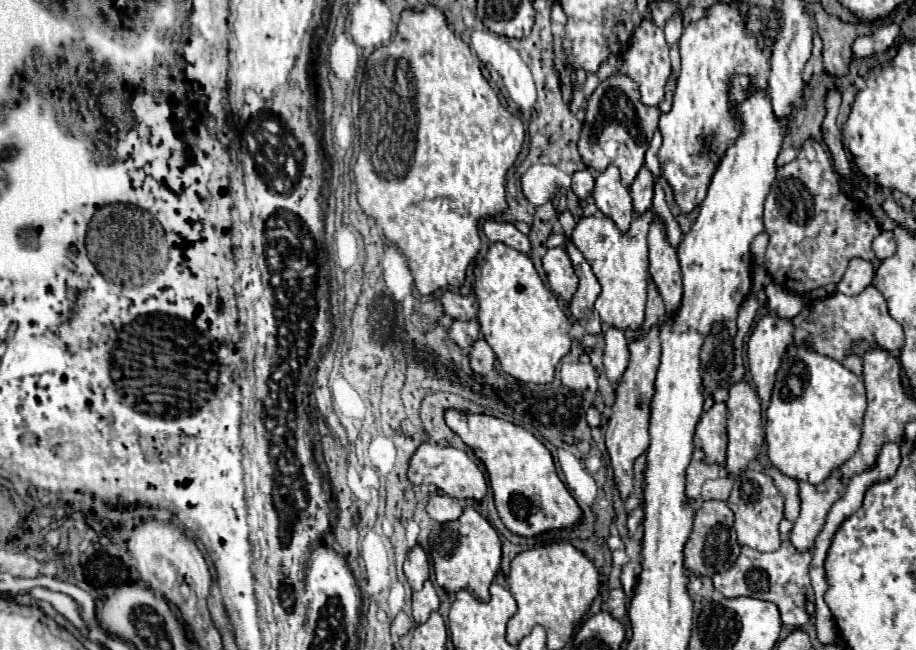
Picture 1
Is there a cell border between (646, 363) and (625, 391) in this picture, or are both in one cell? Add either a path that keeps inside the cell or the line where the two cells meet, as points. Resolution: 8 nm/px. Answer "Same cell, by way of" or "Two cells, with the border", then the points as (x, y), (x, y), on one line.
Same cell, by way of (630, 383)

